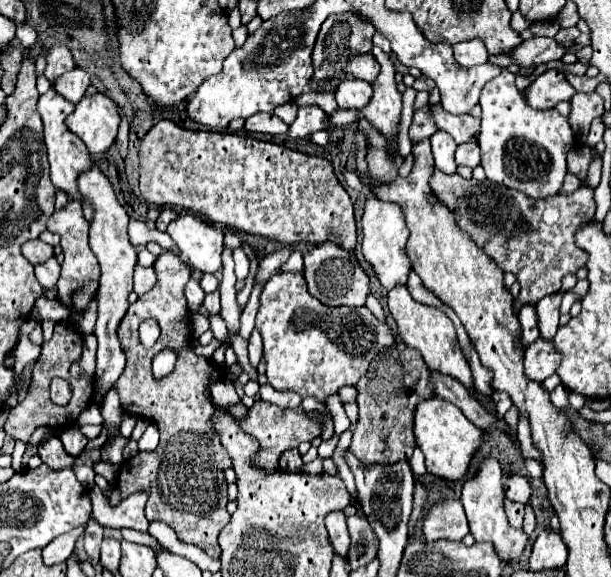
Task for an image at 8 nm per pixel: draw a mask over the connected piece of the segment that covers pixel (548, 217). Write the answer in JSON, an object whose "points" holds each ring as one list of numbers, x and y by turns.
{"points":[[438,169,434,171,430,185,434,195,456,215,458,225,472,235,476,245,494,259,502,271,516,275,522,287,520,295,514,299,516,315,524,305,534,305,542,297,558,293,560,279,586,265,588,255,576,247,574,233,584,221,594,217,594,189,580,187,570,195,558,193,558,197,538,201,488,179,462,179,458,173,446,175]]}

